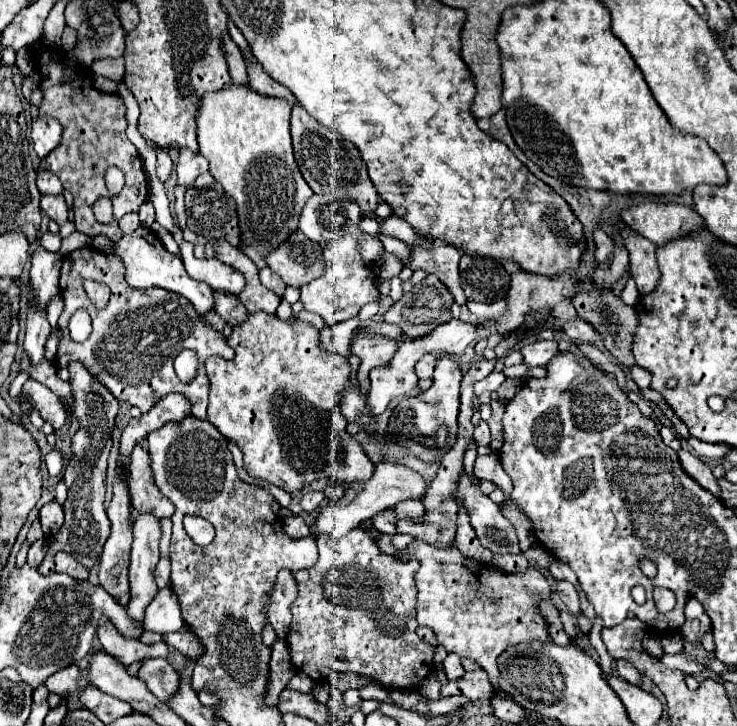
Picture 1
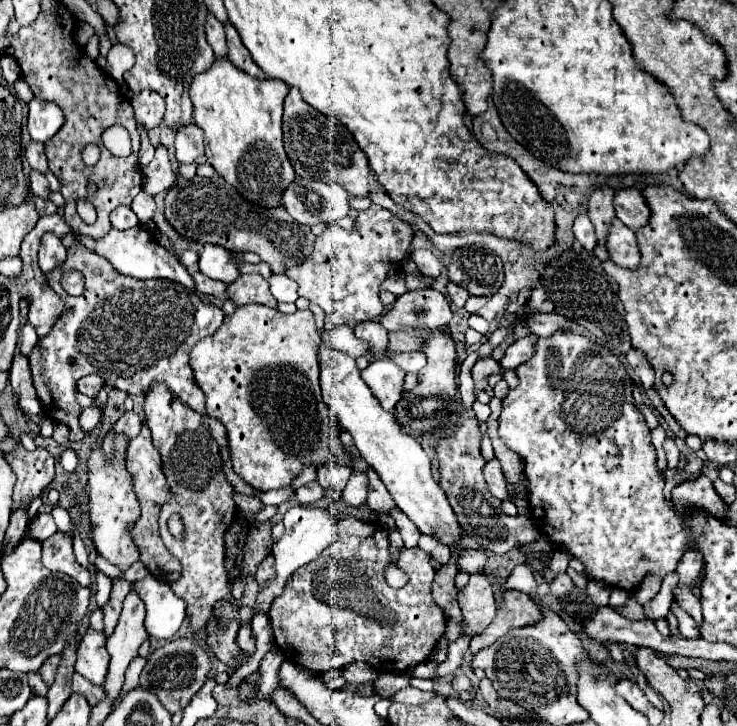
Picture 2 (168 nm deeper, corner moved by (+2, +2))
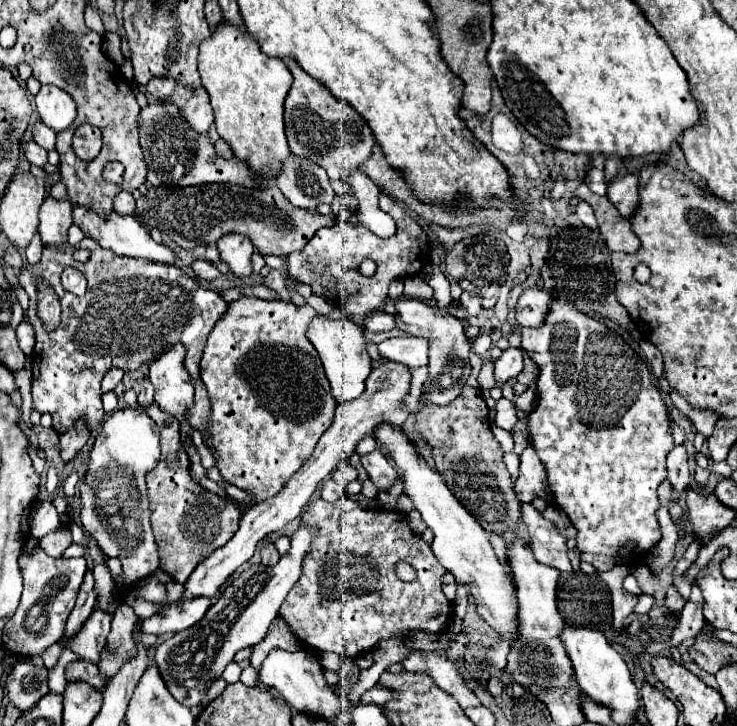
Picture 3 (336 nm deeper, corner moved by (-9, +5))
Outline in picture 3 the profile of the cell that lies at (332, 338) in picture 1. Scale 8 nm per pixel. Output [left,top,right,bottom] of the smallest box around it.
[379,336,429,368]

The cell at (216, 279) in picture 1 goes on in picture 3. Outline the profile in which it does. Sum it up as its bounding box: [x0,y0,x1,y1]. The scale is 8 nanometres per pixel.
[217,234,255,276]

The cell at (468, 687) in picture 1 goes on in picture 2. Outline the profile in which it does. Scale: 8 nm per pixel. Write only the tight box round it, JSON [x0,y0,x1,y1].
[392,687,436,705]

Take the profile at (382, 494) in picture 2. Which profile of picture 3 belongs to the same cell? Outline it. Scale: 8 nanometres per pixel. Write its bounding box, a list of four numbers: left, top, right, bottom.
[361,450,397,490]

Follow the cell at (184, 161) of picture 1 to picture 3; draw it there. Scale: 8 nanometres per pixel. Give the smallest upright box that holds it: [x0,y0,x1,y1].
[183,86,213,134]

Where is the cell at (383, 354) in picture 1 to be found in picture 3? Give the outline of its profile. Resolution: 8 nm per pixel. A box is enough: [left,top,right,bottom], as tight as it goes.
[365,310,395,332]

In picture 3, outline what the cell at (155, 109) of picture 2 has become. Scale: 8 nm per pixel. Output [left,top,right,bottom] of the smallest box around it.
[147,78,175,100]

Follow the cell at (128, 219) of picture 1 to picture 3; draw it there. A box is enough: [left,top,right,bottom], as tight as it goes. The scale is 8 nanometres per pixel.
[113,192,135,214]

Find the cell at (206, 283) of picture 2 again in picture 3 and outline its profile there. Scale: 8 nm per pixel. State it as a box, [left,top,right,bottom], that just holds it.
[191,260,221,280]

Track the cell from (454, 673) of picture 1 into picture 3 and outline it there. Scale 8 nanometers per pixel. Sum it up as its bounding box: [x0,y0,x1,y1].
[401,650,479,708]

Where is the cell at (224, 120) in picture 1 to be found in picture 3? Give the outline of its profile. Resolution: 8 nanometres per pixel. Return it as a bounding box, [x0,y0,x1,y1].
[199,20,293,182]

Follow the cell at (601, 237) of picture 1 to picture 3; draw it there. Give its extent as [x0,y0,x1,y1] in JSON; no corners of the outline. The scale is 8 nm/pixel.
[575,202,597,230]

